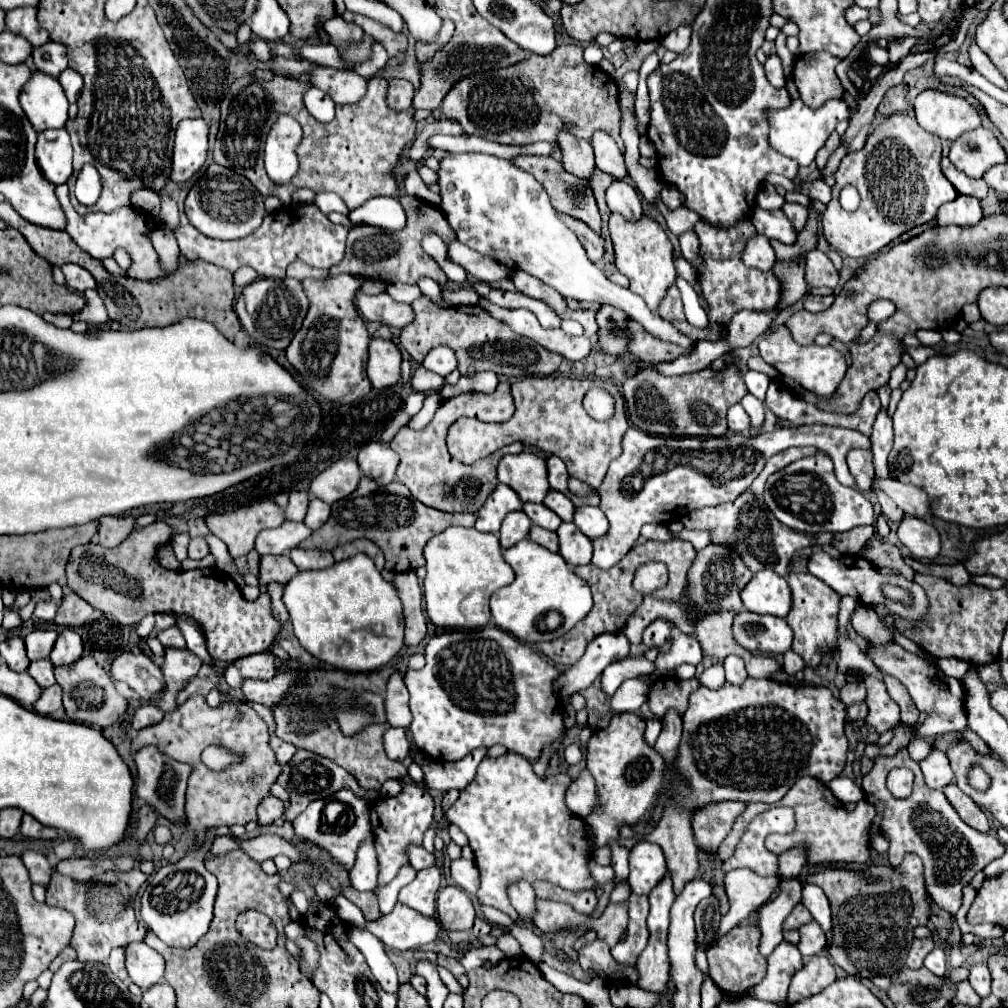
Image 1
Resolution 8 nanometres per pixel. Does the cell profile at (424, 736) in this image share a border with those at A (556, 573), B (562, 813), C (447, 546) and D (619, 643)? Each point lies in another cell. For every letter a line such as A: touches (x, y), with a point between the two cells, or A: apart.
A: touches (512, 635)
B: touches (521, 755)
C: touches (468, 629)
D: touches (554, 689)

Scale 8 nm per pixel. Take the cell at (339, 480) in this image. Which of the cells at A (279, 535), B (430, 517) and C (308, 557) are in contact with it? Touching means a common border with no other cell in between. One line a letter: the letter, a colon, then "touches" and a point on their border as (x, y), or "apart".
A: apart
B: touches (349, 494)
C: apart

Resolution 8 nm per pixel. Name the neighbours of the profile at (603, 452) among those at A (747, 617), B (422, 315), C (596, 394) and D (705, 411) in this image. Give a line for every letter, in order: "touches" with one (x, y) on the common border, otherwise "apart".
A: apart
B: touches (539, 375)
C: touches (588, 413)
D: touches (625, 406)

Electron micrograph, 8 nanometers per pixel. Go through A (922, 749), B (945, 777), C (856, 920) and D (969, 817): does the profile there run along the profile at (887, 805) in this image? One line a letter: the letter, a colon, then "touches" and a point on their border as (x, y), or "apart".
A: touches (911, 757)
B: touches (924, 779)
C: touches (922, 869)
D: touches (961, 817)

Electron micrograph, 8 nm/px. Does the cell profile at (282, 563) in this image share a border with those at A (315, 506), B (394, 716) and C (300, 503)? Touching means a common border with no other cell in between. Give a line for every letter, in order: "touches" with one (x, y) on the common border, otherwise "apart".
A: apart
B: apart
C: apart

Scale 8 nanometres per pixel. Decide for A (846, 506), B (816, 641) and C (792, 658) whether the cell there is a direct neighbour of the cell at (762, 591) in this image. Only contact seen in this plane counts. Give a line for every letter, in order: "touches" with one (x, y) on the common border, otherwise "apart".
A: apart
B: touches (790, 594)
C: apart

